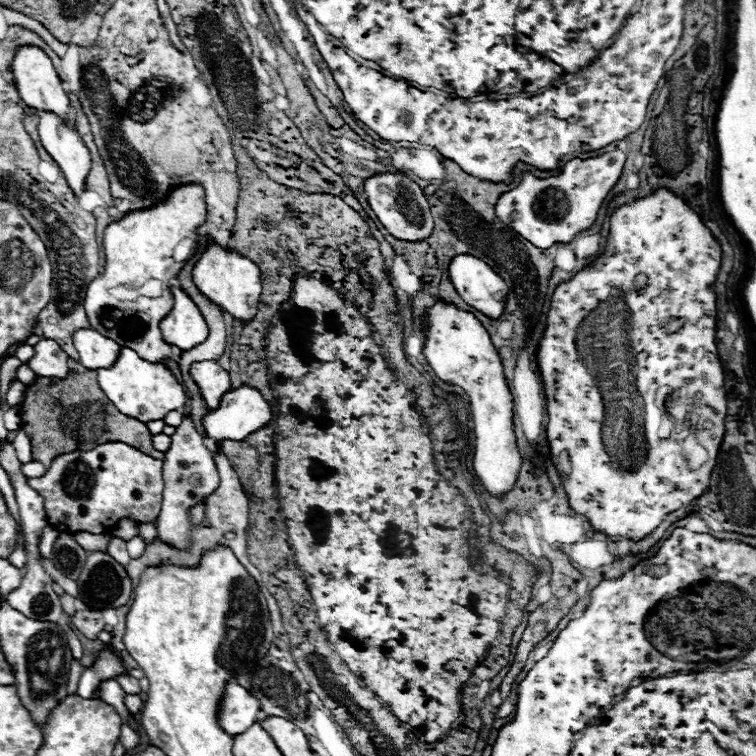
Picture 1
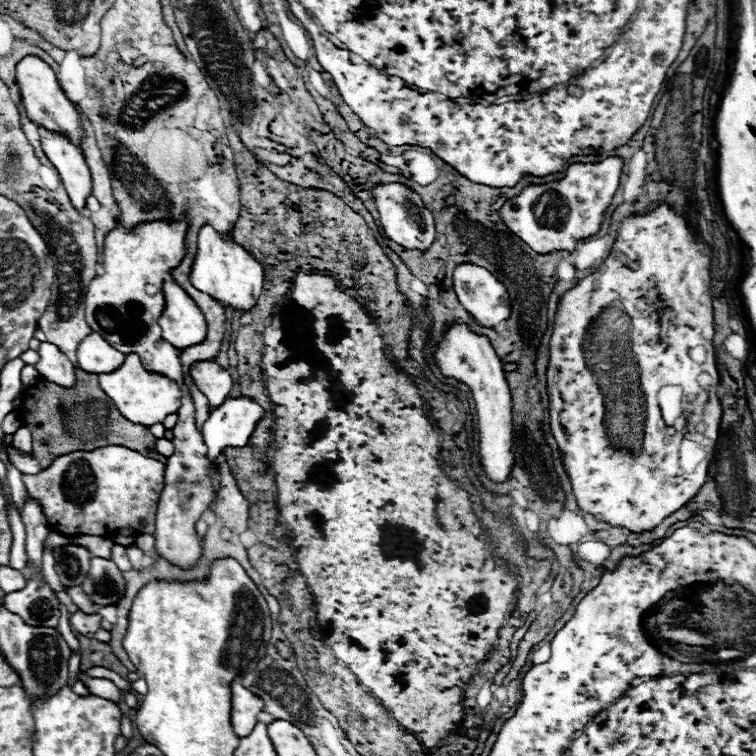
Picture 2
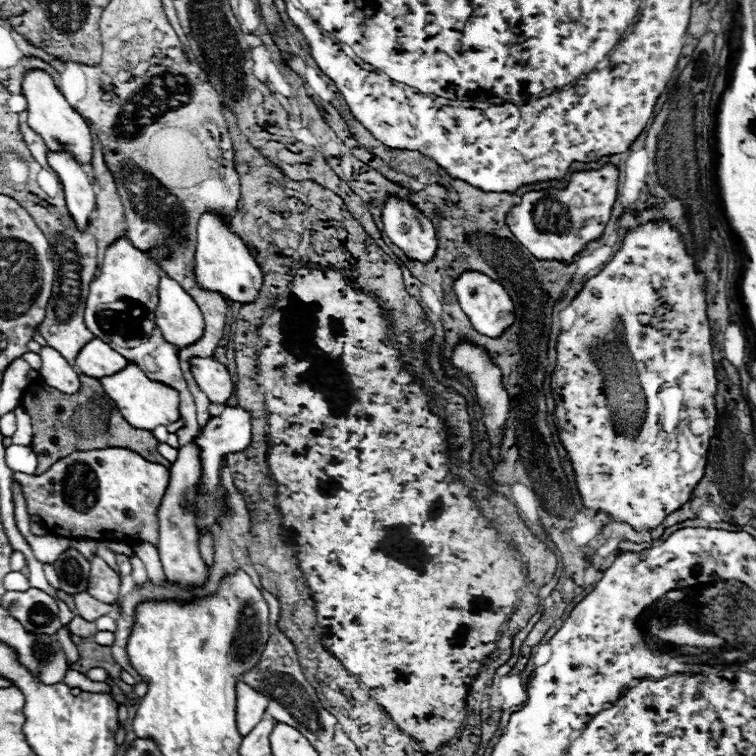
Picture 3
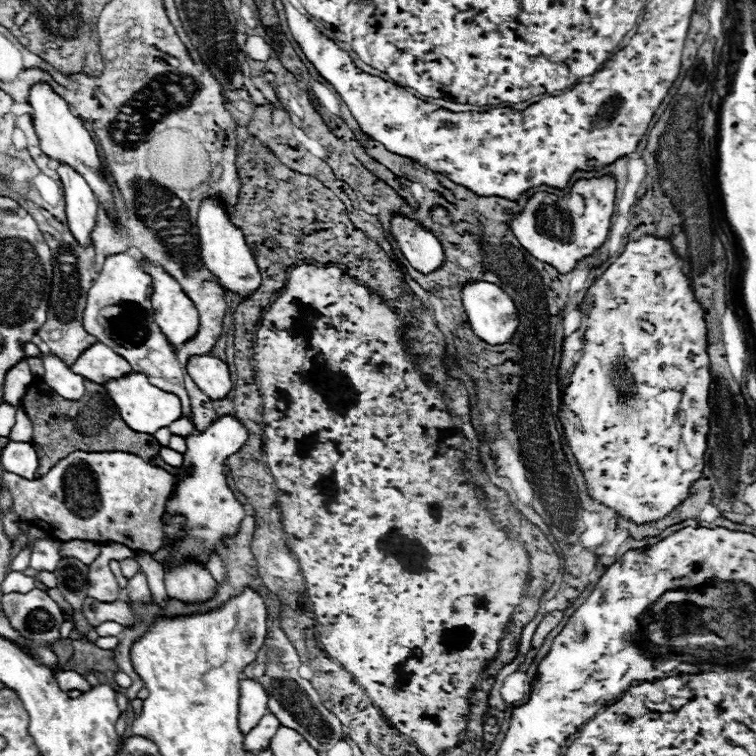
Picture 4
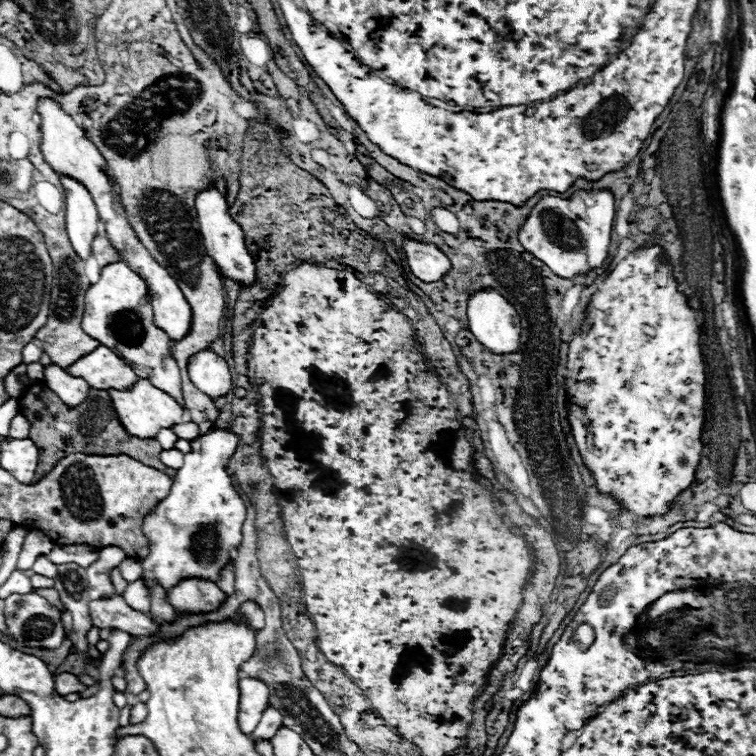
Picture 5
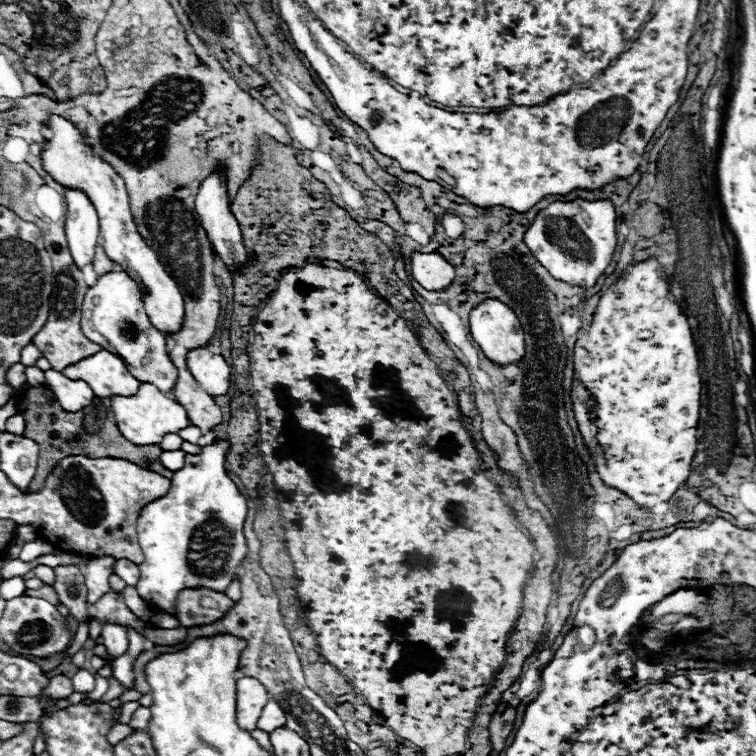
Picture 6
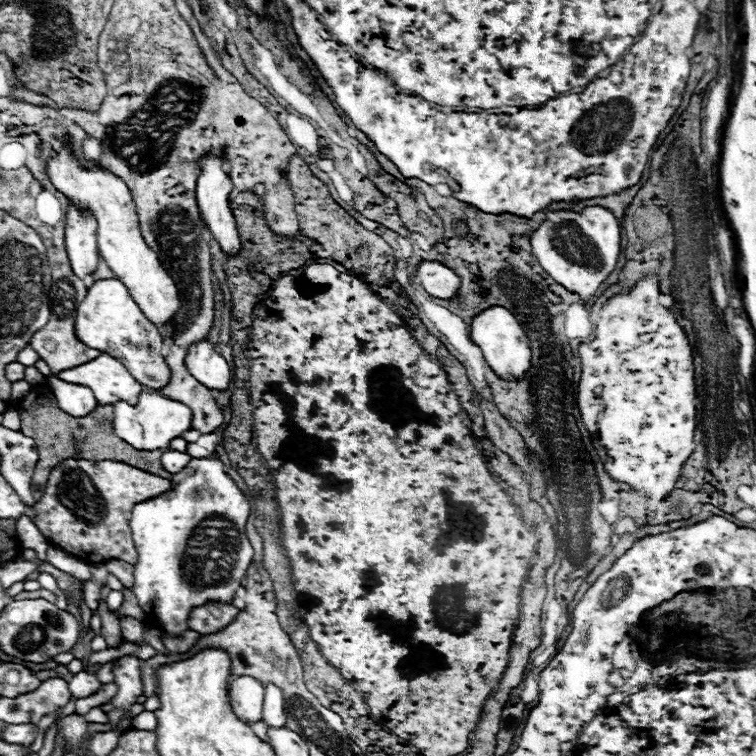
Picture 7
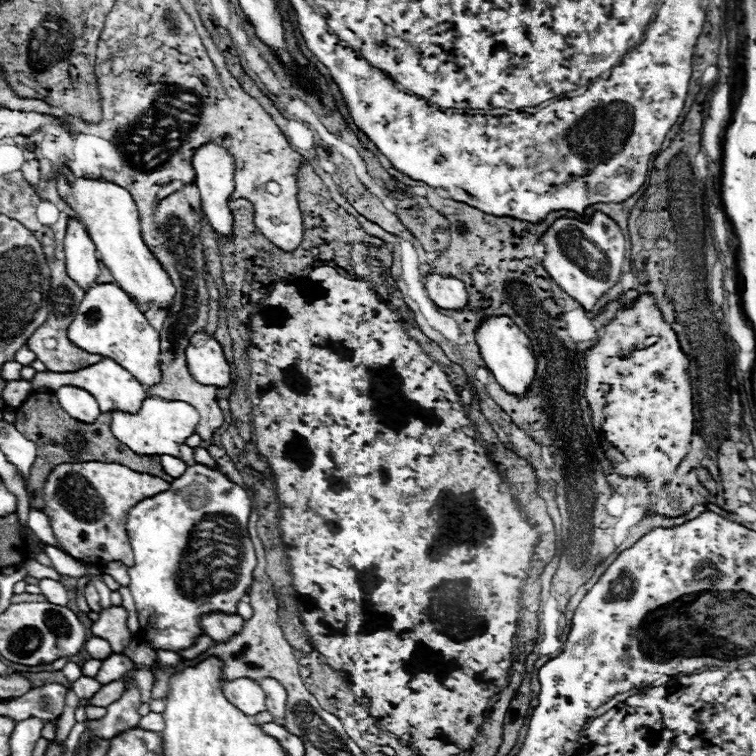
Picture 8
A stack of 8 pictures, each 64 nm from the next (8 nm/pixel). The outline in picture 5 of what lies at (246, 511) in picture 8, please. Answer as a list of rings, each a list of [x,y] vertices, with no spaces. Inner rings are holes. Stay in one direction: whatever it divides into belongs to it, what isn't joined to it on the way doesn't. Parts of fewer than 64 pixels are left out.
[[[210,430],[208,434],[200,436],[192,442],[192,452],[184,454],[184,466],[176,470],[174,484],[170,488],[170,494],[160,500],[144,518],[142,532],[148,540],[148,556],[142,560],[142,580],[144,586],[150,590],[154,582],[158,582],[164,588],[164,594],[168,596],[174,586],[178,586],[182,580],[188,578],[202,578],[210,582],[218,582],[220,570],[234,560],[234,550],[238,550],[242,542],[242,522],[246,518],[246,506],[240,494],[236,492],[228,472],[226,462],[236,452],[238,436],[230,430]]]

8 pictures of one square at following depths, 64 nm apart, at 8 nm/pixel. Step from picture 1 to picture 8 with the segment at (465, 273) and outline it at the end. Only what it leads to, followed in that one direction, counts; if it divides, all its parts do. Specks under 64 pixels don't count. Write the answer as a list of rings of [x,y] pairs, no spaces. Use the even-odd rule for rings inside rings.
[[[498,316],[484,320],[482,326],[476,332],[476,344],[480,346],[482,360],[486,368],[492,372],[496,382],[508,392],[518,398],[526,396],[534,376],[536,376],[536,360],[532,354],[532,344],[528,336],[508,318],[508,316]]]

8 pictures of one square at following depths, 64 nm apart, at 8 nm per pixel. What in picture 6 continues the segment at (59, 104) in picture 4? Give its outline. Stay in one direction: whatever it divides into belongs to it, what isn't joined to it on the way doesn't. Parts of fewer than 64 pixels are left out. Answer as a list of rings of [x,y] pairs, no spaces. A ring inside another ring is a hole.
[[[52,116],[50,130],[52,138],[48,140],[42,152],[44,170],[60,186],[80,190],[88,196],[100,220],[100,246],[104,248],[106,256],[144,290],[144,310],[150,322],[162,332],[178,332],[184,320],[184,298],[178,290],[178,284],[160,264],[156,252],[138,234],[136,222],[130,212],[130,198],[124,180],[110,168],[110,164],[106,164],[96,152],[92,152],[84,144],[84,138],[80,136],[80,132],[74,128],[72,122],[64,120],[62,116]]]

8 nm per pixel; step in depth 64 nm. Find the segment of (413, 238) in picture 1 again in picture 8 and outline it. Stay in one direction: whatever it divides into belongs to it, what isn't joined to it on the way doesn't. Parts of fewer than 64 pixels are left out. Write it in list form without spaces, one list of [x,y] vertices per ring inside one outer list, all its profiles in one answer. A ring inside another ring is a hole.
[[[432,274],[426,280],[426,290],[430,300],[442,310],[464,310],[468,304],[468,292],[456,278],[442,278]]]

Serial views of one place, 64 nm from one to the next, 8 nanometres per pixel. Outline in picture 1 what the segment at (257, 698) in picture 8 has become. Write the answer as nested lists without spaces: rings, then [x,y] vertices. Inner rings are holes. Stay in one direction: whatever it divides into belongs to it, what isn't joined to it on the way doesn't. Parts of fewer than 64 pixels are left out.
[[[230,680],[226,684],[222,710],[220,710],[222,728],[232,736],[242,734],[256,722],[258,712],[260,712],[260,702],[238,682]]]

